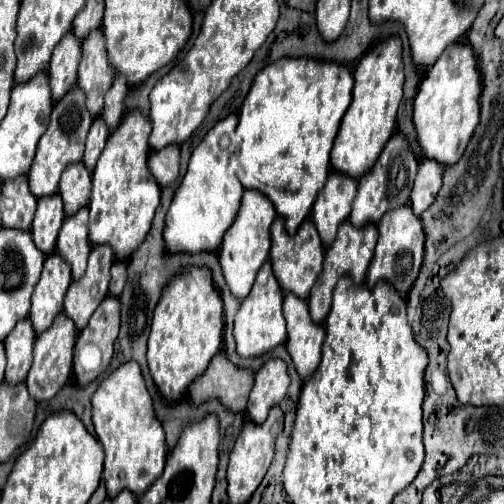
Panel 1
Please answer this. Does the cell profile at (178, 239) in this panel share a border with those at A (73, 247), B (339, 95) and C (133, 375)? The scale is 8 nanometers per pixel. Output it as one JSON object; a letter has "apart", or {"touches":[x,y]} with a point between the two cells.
{"A":"apart","B":{"touches":[229,153]},"C":"apart"}

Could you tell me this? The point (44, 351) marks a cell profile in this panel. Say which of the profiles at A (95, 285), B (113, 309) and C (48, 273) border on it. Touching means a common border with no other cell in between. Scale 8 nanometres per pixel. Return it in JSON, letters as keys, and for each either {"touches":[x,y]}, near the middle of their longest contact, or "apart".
{"A":{"touches":[72,320]},"B":{"touches":[72,356]},"C":{"touches":[51,323]}}

